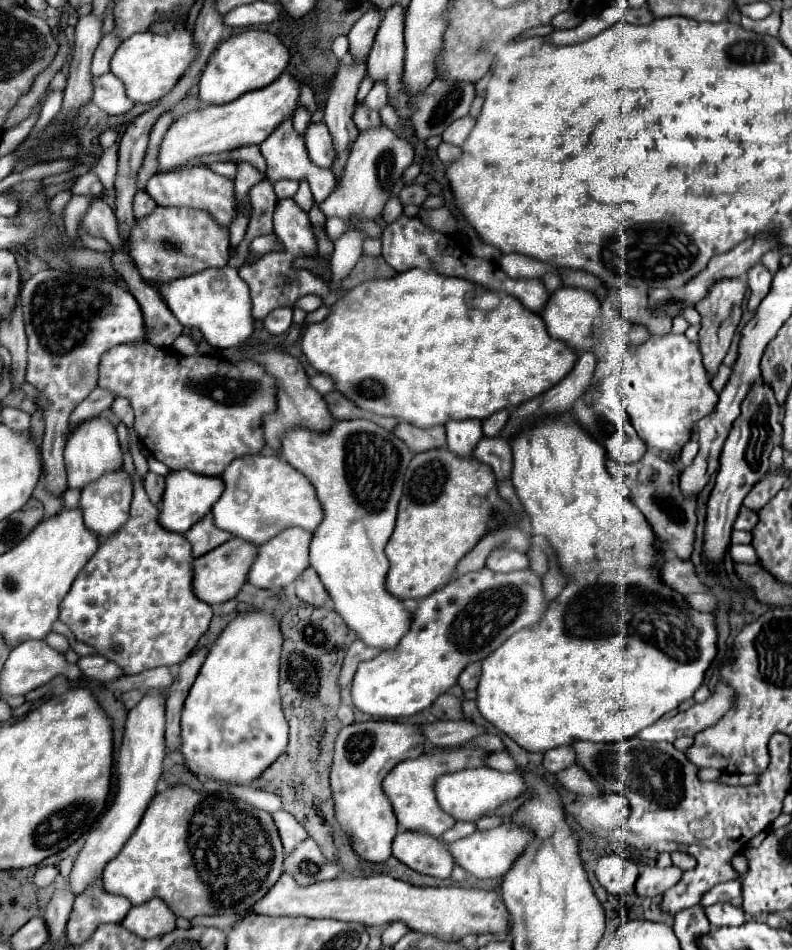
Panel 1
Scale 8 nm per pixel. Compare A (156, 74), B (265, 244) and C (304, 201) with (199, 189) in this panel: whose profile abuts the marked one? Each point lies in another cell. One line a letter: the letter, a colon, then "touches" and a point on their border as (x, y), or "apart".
A: apart
B: apart
C: apart

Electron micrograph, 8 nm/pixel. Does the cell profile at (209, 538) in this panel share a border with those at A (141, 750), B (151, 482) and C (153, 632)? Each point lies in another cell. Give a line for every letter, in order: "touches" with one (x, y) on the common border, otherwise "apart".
A: apart
B: apart
C: touches (189, 544)

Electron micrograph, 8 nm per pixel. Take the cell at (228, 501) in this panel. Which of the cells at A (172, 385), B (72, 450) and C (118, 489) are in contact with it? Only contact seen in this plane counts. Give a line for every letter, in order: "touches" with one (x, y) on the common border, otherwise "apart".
A: touches (238, 458)
B: apart
C: apart

